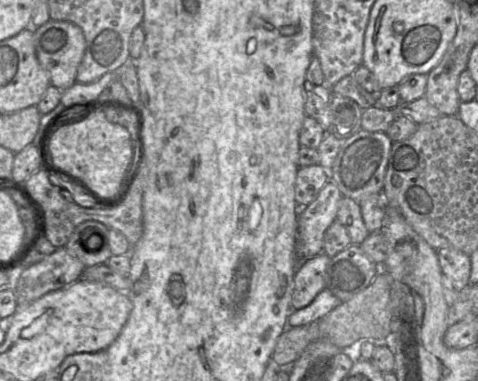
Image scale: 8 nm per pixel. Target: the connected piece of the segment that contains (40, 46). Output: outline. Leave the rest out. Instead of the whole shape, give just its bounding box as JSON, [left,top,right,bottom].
[34,20,86,91]

